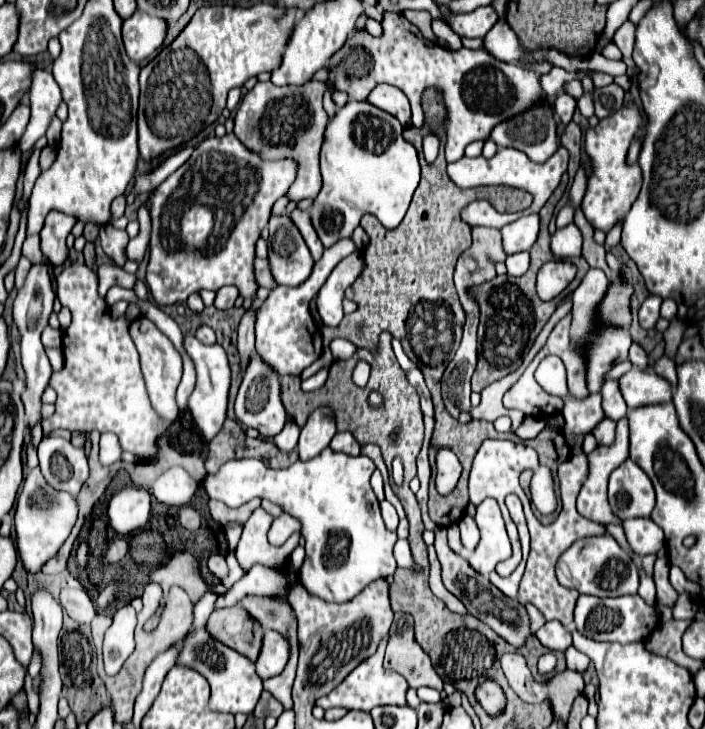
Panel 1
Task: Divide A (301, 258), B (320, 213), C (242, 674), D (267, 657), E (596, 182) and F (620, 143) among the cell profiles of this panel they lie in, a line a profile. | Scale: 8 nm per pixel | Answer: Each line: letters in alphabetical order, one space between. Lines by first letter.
A
B
C
D
E F

